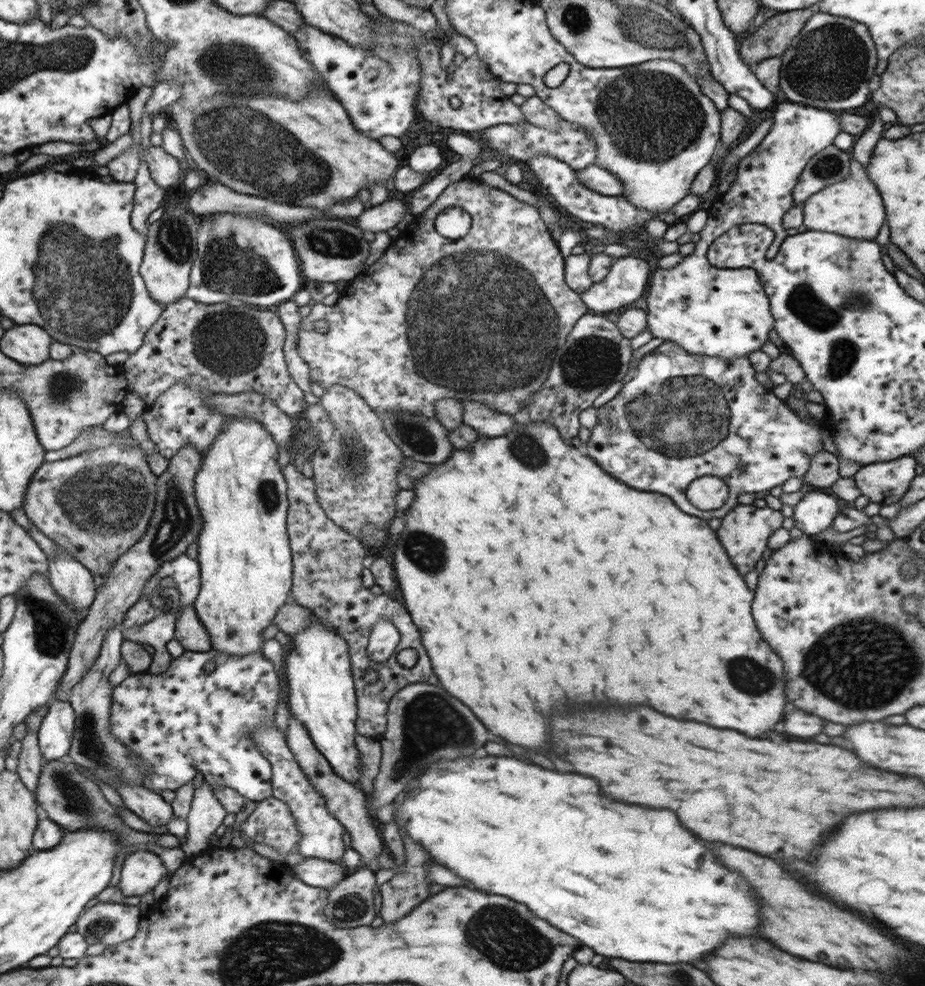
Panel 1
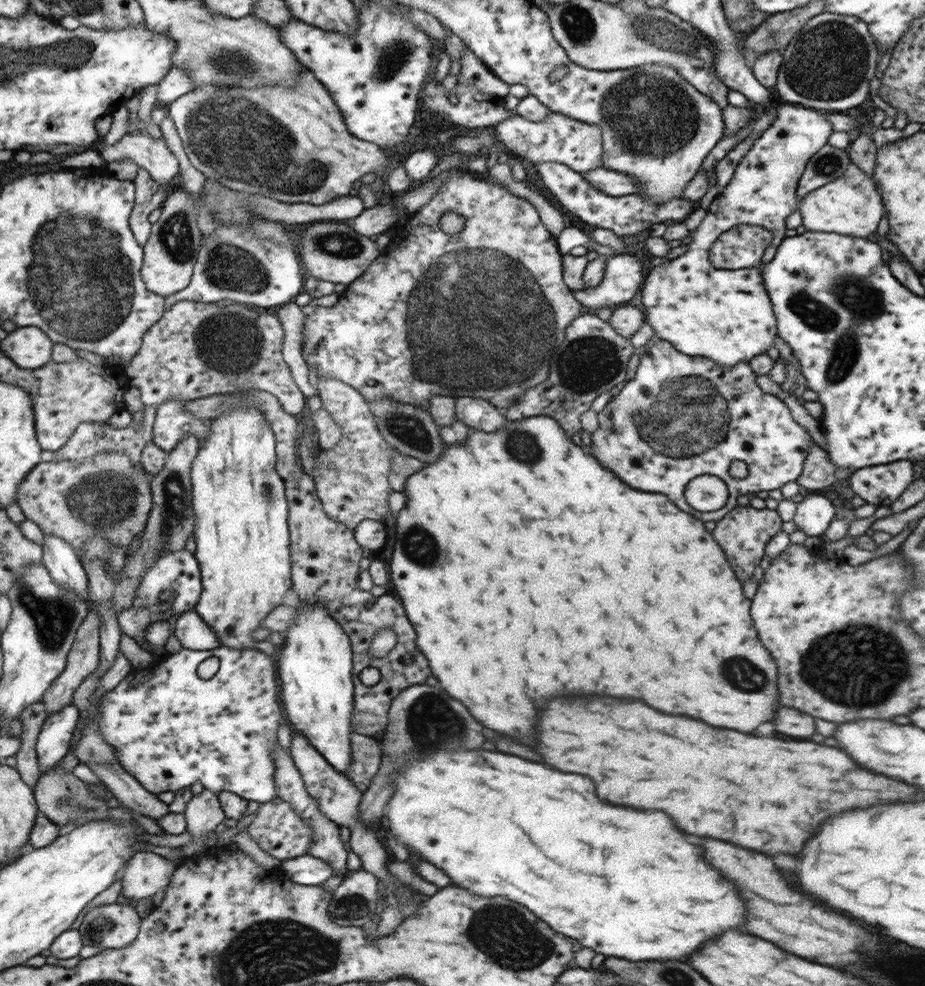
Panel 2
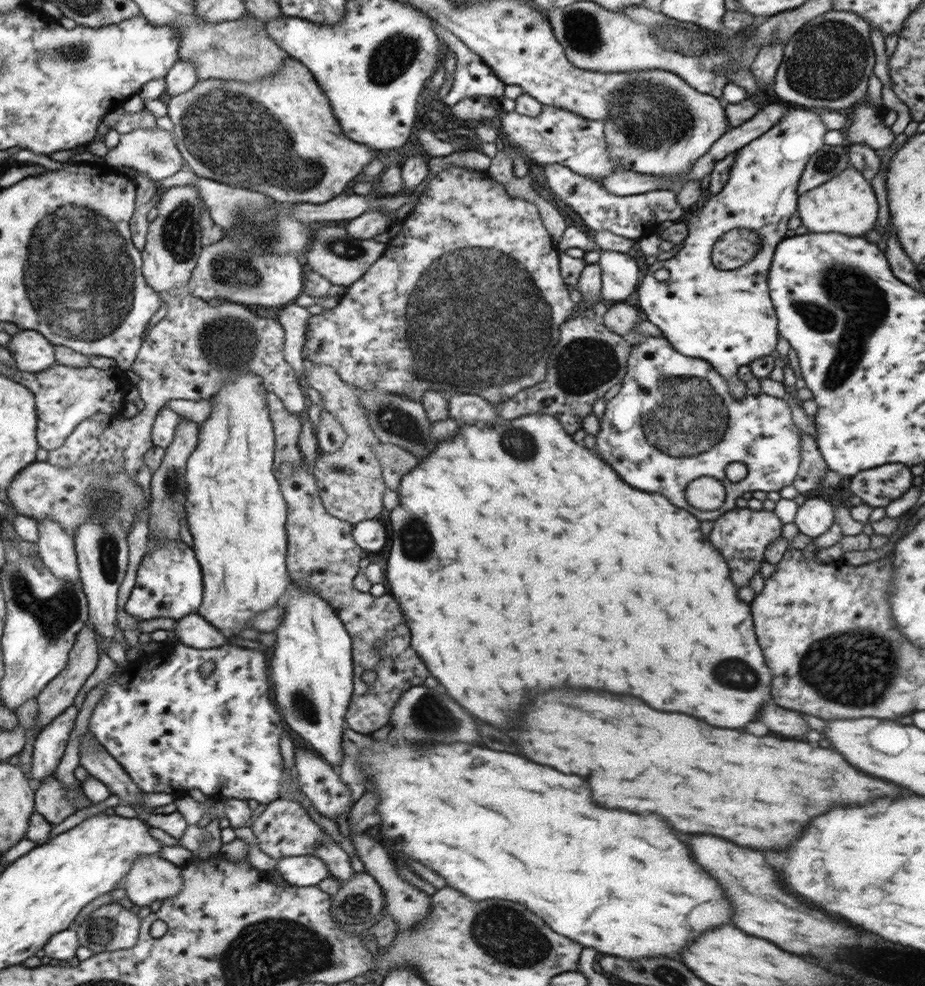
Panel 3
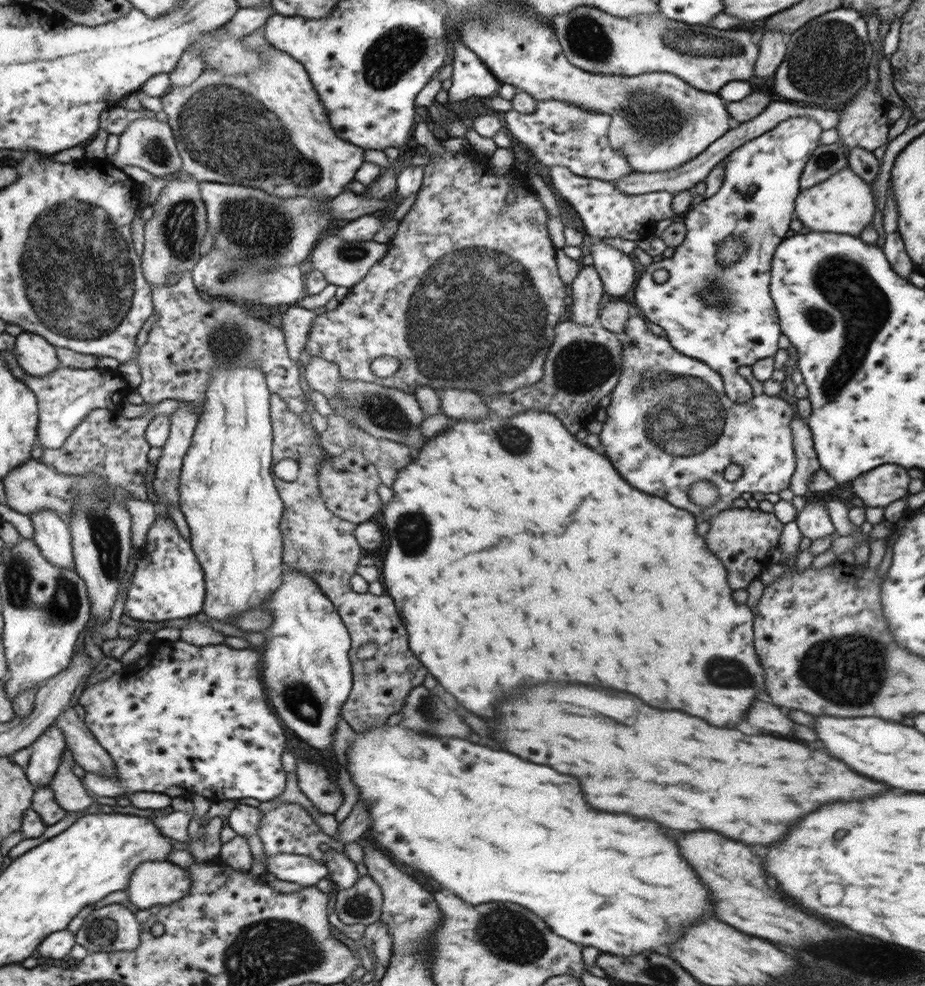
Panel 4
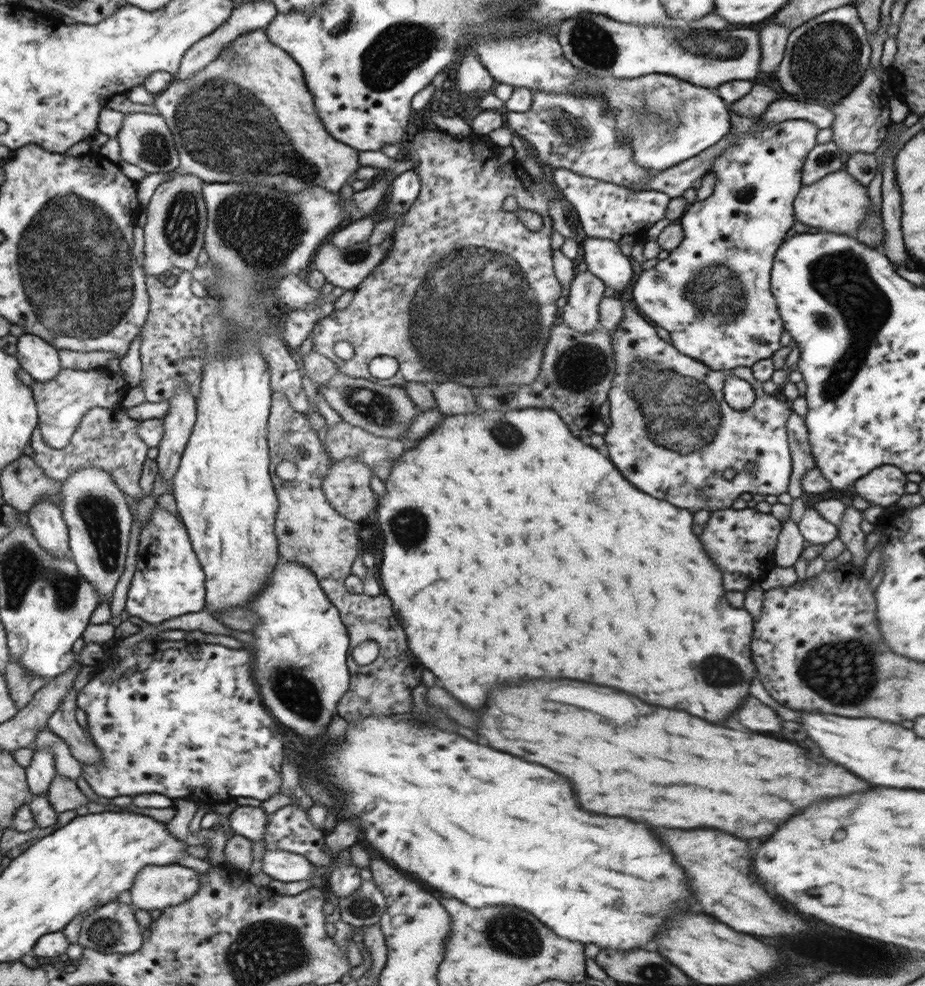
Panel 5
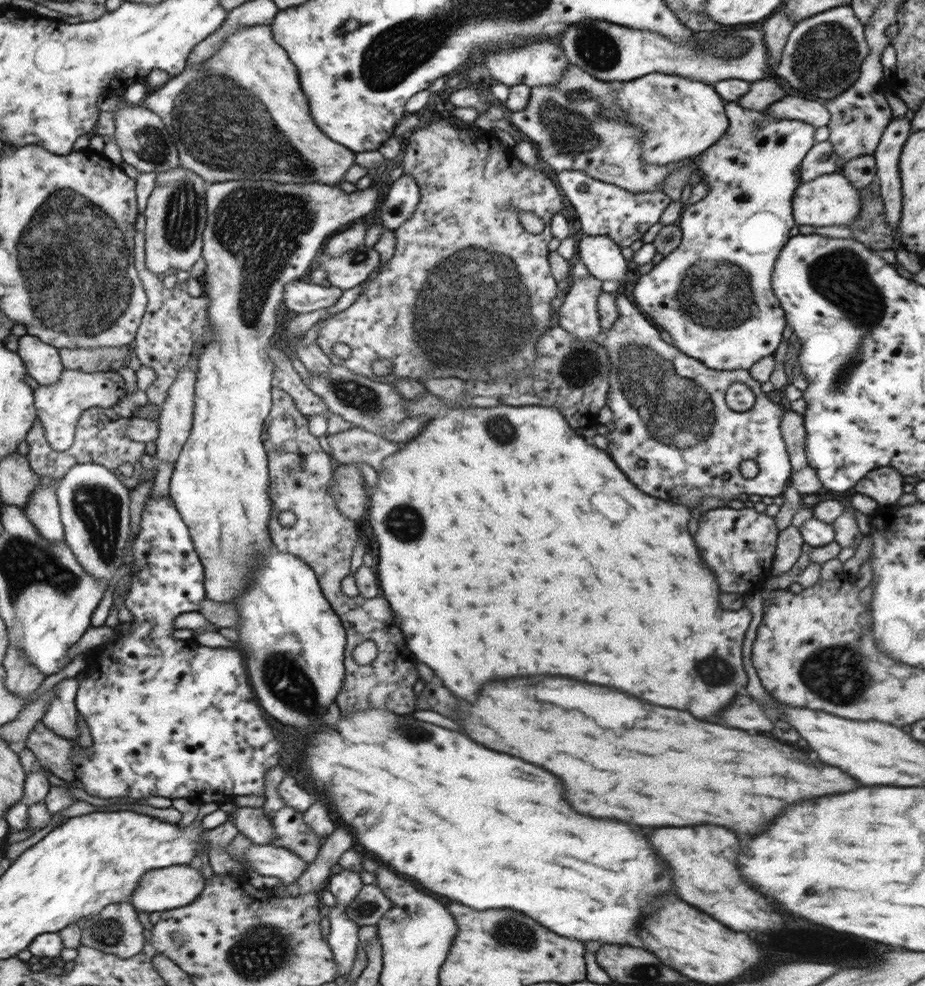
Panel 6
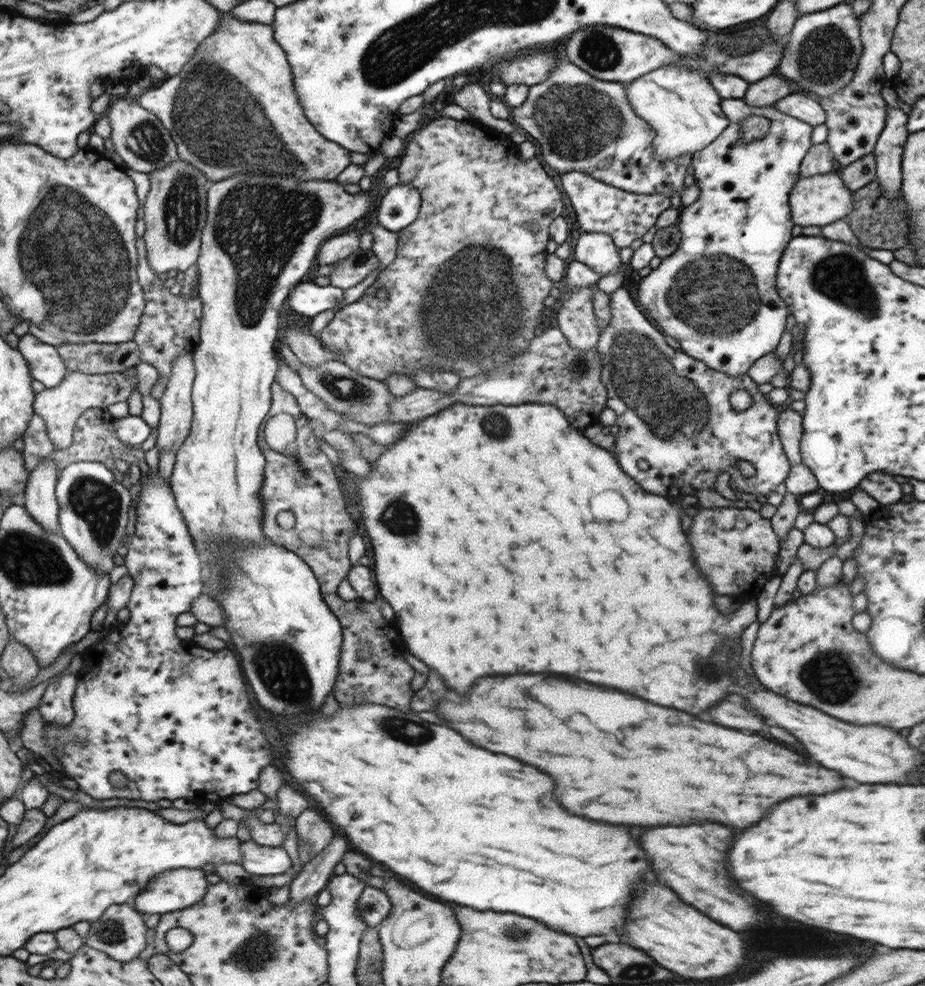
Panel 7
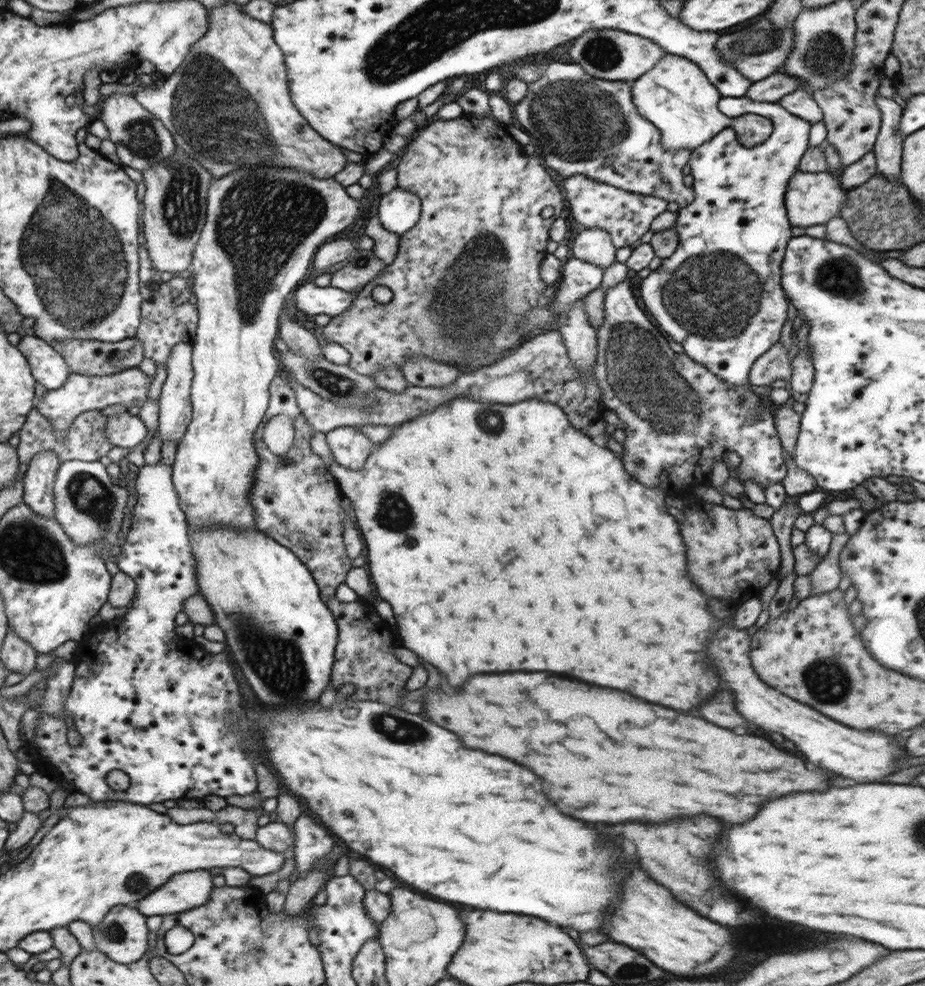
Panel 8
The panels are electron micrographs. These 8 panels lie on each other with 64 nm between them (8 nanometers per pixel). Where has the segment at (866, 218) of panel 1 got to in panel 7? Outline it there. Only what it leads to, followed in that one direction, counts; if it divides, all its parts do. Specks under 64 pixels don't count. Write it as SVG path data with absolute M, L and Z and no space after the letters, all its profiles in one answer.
M838 170L823 175L800 177L789 194L791 221L801 227L823 227L836 220L846 220L853 207L852 193L844 184Z

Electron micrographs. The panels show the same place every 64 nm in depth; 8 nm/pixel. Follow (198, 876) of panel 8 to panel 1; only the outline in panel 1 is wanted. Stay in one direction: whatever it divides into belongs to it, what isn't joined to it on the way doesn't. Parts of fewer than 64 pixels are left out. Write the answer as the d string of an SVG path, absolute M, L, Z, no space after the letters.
M134 852L125 857L117 884L124 896L142 896L170 876L162 859L152 852Z

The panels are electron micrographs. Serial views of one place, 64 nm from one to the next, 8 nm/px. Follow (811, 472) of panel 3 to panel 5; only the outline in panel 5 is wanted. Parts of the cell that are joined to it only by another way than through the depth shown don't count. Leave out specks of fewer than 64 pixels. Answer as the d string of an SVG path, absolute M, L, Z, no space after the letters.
M795 412L789 414L786 420L786 433L788 433L789 449L792 459L792 472L787 493L793 499L800 498L803 490L801 487L802 476L816 468L816 462L811 453L811 446L808 440L808 428L805 418Z

